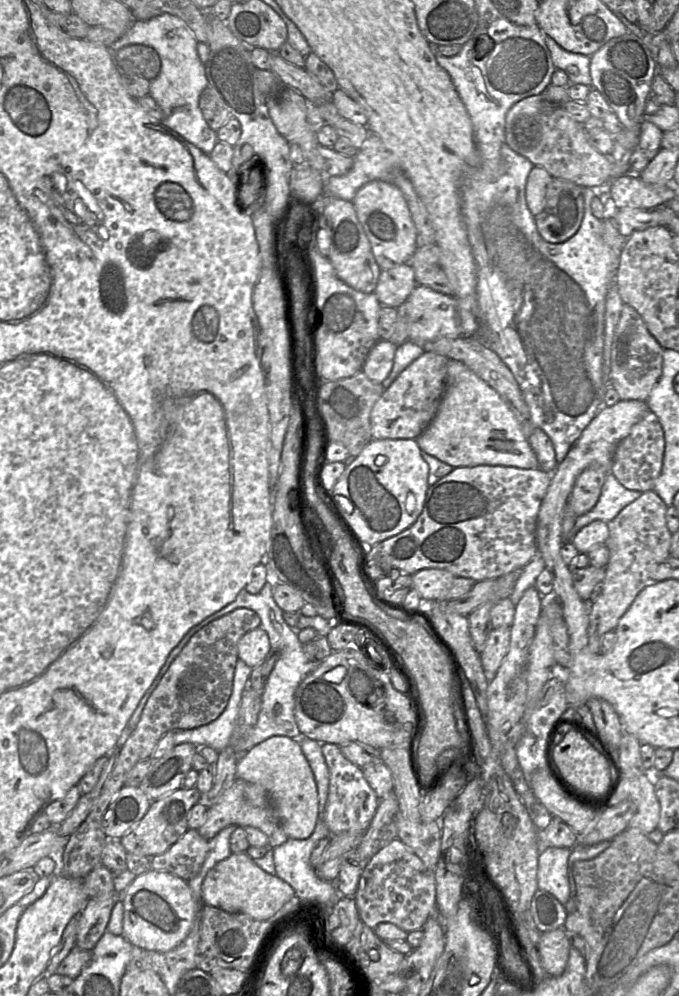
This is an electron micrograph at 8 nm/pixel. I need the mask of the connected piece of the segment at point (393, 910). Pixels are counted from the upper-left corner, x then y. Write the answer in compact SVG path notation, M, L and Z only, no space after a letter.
M400 839L381 848L367 863L354 894L360 919L374 929L381 922L397 925L406 932L422 929L436 910L435 872Z

